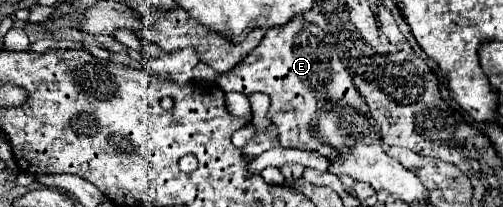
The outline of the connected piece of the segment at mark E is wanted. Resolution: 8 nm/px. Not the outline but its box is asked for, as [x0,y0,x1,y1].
[216,16,362,160]

